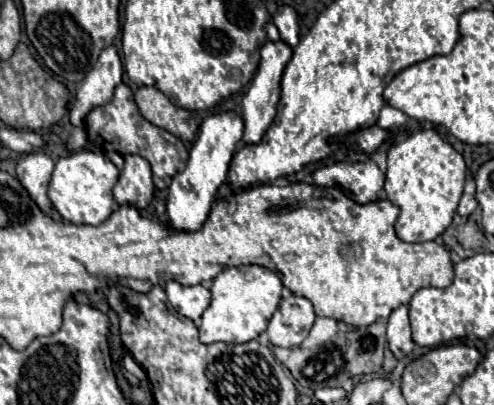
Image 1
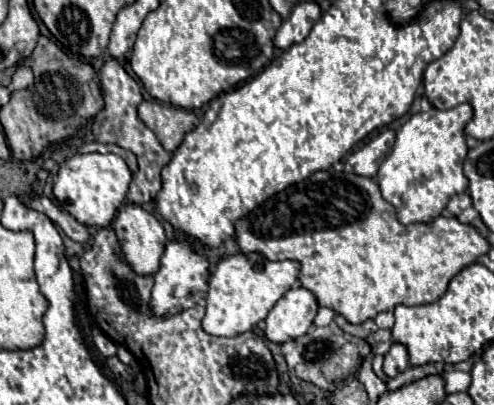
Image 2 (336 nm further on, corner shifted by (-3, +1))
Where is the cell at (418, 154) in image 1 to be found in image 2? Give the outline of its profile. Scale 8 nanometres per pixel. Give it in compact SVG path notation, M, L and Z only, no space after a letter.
M459 104L449 110L431 108L429 112L413 114L397 132L393 152L379 166L377 182L401 224L431 224L455 194L467 190L469 180L463 174L463 162L467 158L463 128L471 120L471 114L469 104Z

